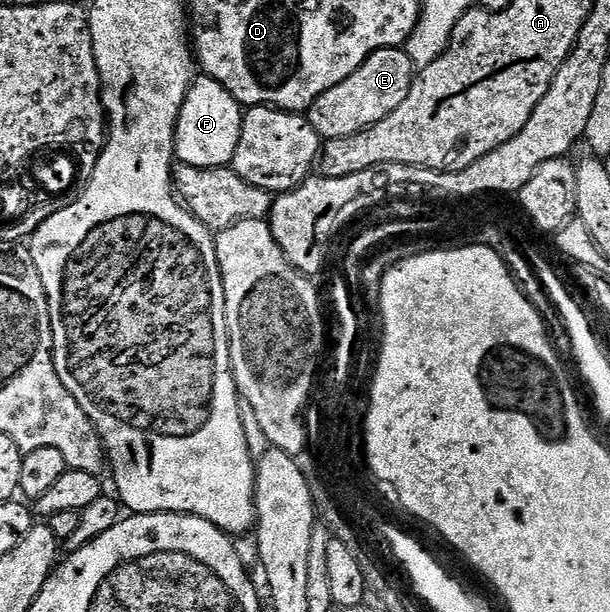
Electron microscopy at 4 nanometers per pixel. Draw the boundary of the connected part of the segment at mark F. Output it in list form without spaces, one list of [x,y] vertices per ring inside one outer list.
[[[202,74],[191,83],[188,94],[184,98],[184,106],[178,115],[178,125],[174,131],[174,155],[181,163],[197,168],[225,168],[233,165],[236,146],[240,142],[242,114],[244,108],[210,76]]]

